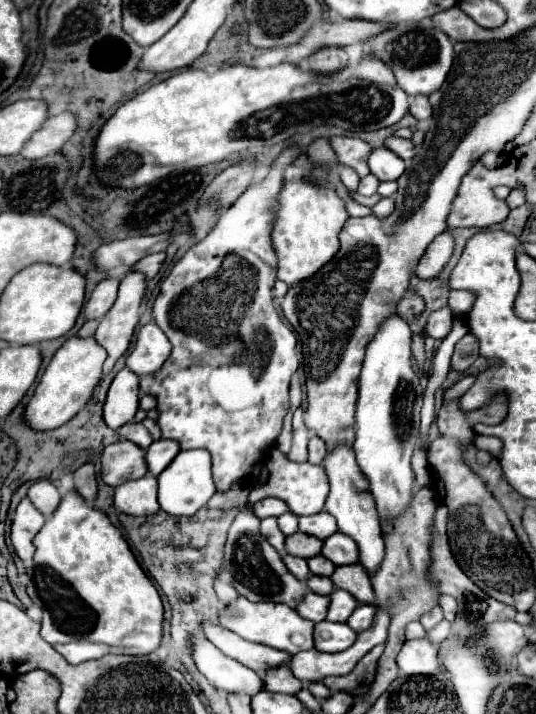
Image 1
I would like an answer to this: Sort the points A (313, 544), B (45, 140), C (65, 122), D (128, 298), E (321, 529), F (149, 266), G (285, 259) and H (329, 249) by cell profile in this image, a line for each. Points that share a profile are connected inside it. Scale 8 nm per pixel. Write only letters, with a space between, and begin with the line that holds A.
A
B C
D
E
F
G H

